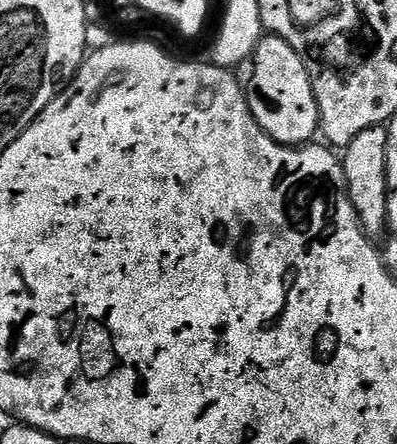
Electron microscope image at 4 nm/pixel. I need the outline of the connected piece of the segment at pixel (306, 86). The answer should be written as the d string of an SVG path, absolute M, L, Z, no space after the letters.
M266 34L251 60L253 91L248 92L249 108L259 125L280 143L305 145L318 134L321 110L313 88L311 68L290 43L278 35Z

